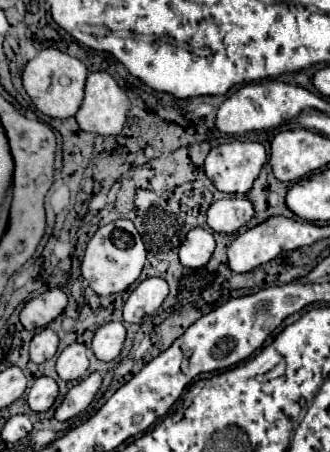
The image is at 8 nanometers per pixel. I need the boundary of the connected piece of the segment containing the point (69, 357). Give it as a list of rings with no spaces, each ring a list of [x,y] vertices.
[[[71,343],[65,347],[57,359],[57,375],[65,381],[77,381],[87,373],[89,359],[87,347],[81,343]]]

